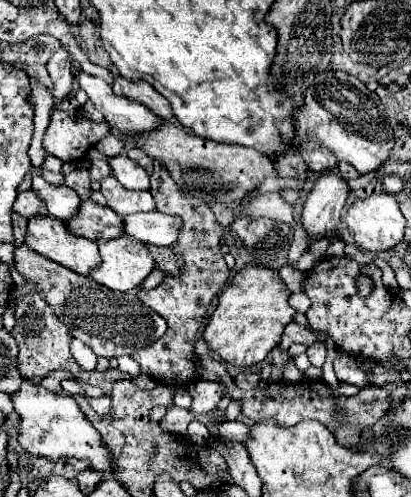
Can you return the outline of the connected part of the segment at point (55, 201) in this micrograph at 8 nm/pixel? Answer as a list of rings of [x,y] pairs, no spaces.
[[[36,173],[32,177],[30,189],[44,201],[48,215],[54,219],[60,219],[60,221],[68,219],[78,209],[78,205],[82,203],[80,197],[76,195],[76,191],[72,191],[66,185],[52,185],[52,183],[44,181],[40,173]]]

